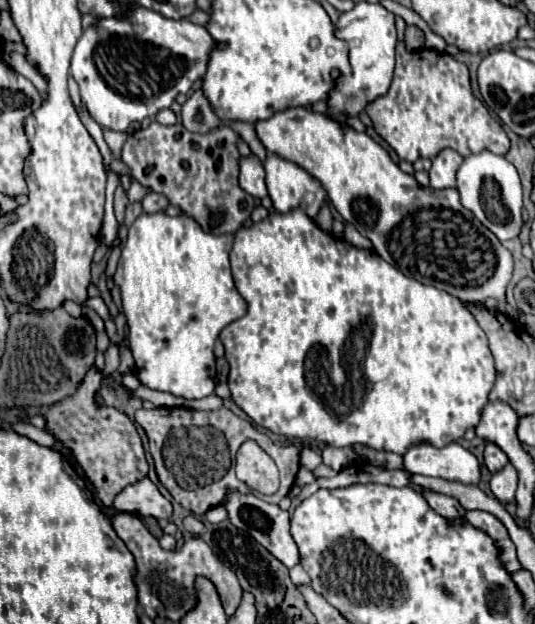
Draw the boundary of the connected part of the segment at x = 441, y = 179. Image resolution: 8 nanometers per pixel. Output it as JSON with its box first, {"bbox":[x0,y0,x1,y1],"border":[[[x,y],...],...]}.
{"bbox":[429,149,463,189],"border":[[[455,149],[439,151],[429,169],[429,179],[431,179],[429,185],[433,189],[455,187],[455,175],[457,175],[457,169],[461,163],[463,163],[463,157]]]}

